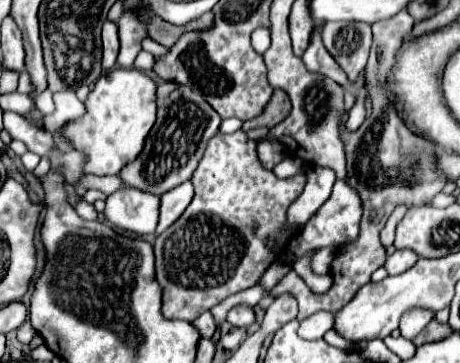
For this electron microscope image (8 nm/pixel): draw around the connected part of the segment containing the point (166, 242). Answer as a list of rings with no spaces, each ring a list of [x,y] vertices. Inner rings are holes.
[[[240,129],[232,135],[218,133],[210,139],[208,149],[194,171],[194,199],[182,217],[156,237],[156,281],[162,287],[162,315],[166,319],[194,321],[198,315],[234,295],[240,289],[256,285],[258,277],[276,261],[276,255],[292,239],[292,227],[286,223],[288,207],[298,199],[306,187],[306,175],[294,175],[288,179],[278,179],[272,171],[262,169],[256,157],[256,141],[248,139]],[[276,241],[276,249],[268,243]]]

